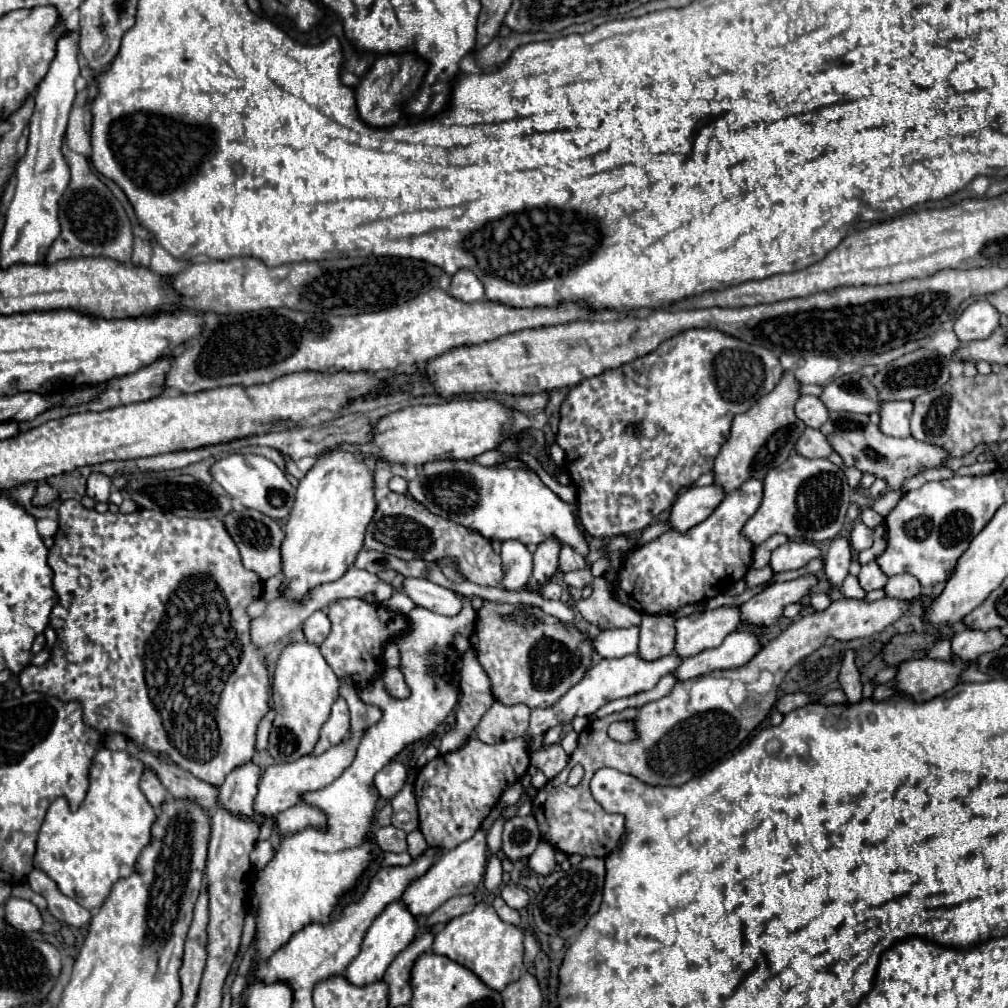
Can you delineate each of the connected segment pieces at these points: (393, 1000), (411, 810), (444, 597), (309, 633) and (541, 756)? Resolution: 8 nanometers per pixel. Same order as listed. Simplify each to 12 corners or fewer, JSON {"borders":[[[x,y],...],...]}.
{"borders":[[[425,931],[385,971],[389,1007],[411,999],[409,971],[429,951],[433,933]],[[409,783],[393,797],[393,825],[419,827],[417,801]],[[405,577],[403,591],[415,605],[457,615],[457,595],[427,579]],[[325,611],[305,621],[305,639],[321,645],[331,631]],[[559,743],[531,753],[531,765],[553,779],[569,757]]]}

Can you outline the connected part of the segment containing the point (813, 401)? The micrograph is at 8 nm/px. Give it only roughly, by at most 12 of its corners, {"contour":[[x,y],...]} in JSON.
{"contour":[[819,397],[797,399],[795,415],[807,427],[819,429],[829,417]]}

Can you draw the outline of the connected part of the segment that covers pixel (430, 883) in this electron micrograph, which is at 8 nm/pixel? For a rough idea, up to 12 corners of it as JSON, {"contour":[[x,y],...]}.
{"contour":[[477,831],[445,851],[399,901],[433,913],[483,879],[487,841]]}

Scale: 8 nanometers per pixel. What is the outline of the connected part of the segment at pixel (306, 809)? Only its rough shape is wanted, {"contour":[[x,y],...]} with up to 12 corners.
{"contour":[[305,803],[279,813],[279,835],[307,825],[323,827],[325,815]]}

